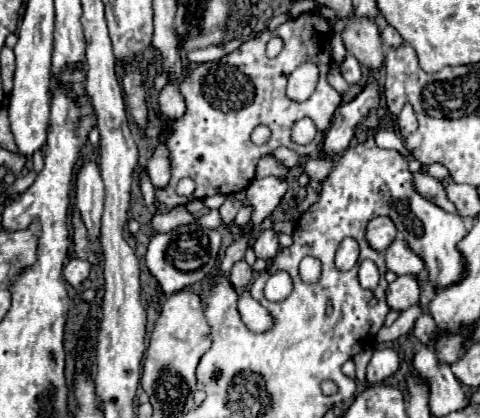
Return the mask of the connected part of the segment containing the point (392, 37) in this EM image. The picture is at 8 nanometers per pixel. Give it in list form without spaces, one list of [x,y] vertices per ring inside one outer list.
[[[386,26],[386,28],[382,30],[382,42],[384,42],[386,48],[398,48],[404,40],[402,40],[402,36],[396,32],[396,28]]]

